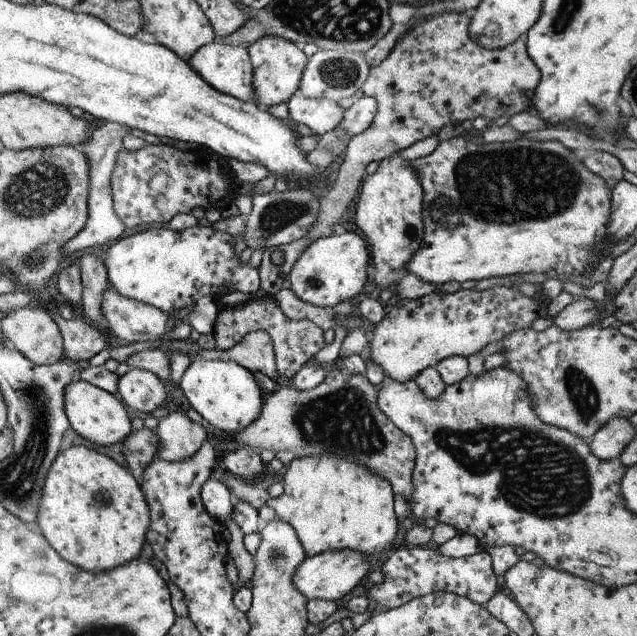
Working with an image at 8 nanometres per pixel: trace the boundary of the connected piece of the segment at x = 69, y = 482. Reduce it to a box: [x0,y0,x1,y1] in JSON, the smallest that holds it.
[36,444,150,570]

